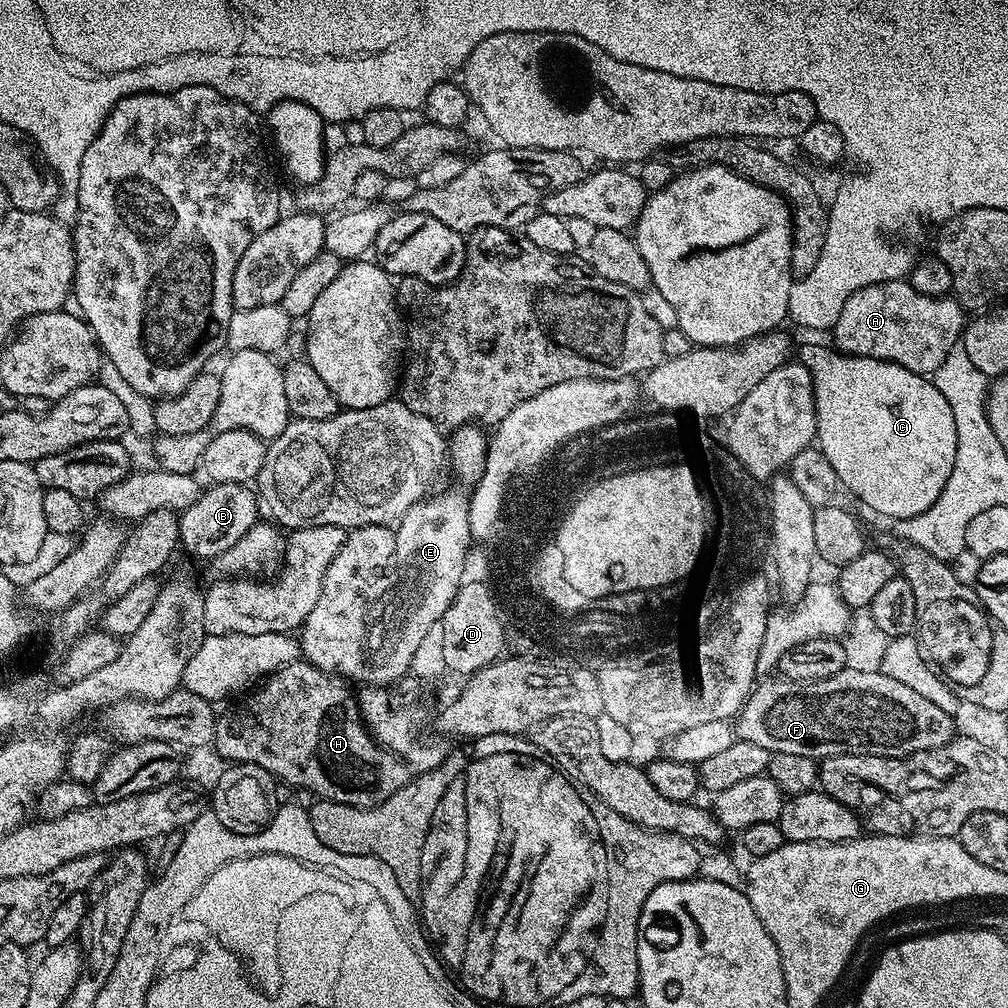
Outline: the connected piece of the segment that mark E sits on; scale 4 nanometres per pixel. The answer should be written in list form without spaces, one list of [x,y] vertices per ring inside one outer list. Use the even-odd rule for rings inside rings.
[[[440,492],[437,496],[429,495],[427,498],[419,500],[410,509],[408,515],[401,518],[395,526],[385,526],[383,524],[371,524],[363,529],[353,528],[344,537],[342,550],[330,562],[330,566],[324,575],[322,582],[322,594],[318,596],[318,603],[314,610],[304,620],[298,632],[298,648],[302,653],[303,659],[315,668],[321,668],[323,672],[332,672],[336,676],[343,676],[349,682],[360,684],[392,684],[399,676],[408,676],[410,672],[411,659],[418,651],[426,632],[430,626],[443,621],[446,610],[452,602],[456,600],[456,592],[459,591],[461,584],[465,583],[463,576],[463,563],[465,561],[465,545],[470,541],[470,534],[473,532],[468,517],[468,503],[470,496],[464,492]]]

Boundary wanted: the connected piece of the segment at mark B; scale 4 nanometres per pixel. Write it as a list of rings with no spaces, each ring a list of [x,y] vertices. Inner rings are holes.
[[[226,482],[225,484],[213,483],[208,487],[205,487],[199,498],[189,508],[183,509],[178,516],[180,522],[179,543],[186,551],[201,556],[205,562],[230,550],[230,546],[234,546],[234,542],[238,542],[238,538],[242,538],[258,523],[259,516],[256,515],[259,514],[260,508],[262,512],[261,501],[258,499],[257,493],[255,496],[251,492],[248,484]]]

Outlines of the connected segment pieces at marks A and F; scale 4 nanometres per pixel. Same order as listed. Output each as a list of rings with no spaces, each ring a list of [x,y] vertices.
[[[907,279],[891,280],[885,284],[866,286],[846,298],[846,306],[842,306],[842,314],[838,314],[834,325],[834,344],[839,351],[850,356],[873,356],[879,360],[893,360],[912,372],[932,374],[936,368],[942,366],[951,348],[961,343],[966,325],[964,316],[965,309],[961,308],[959,300],[951,295],[927,296],[916,290]]]
[[[843,668],[838,674],[830,674],[821,680],[775,679],[761,679],[734,720],[735,735],[739,739],[754,742],[754,746],[762,746],[770,753],[806,755],[817,762],[825,756],[861,754],[903,758],[913,756],[915,752],[934,750],[954,738],[954,720],[946,714],[946,710],[922,698],[922,694],[910,690],[910,686],[898,682],[898,678],[890,678],[881,671],[866,673],[863,670]]]

